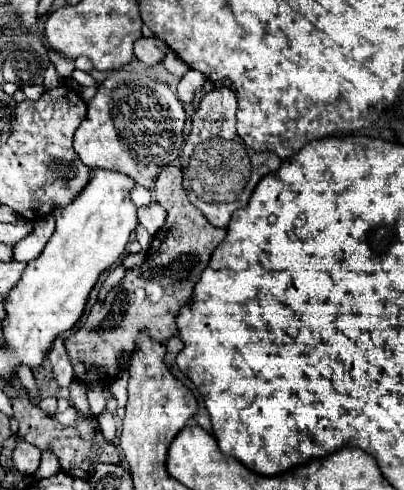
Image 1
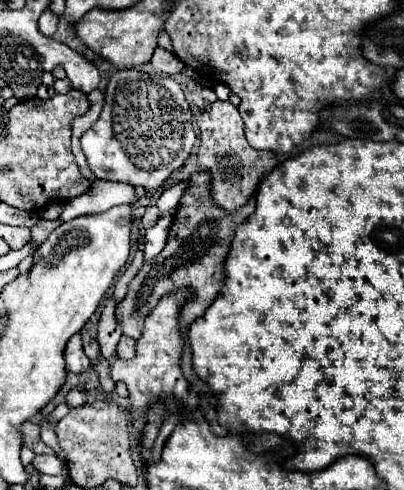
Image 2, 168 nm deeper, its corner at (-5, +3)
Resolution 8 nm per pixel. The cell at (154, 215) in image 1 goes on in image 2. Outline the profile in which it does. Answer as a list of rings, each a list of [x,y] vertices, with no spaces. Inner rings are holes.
[[[179,181],[179,183],[167,187],[167,189],[153,201],[153,205],[155,205],[157,211],[159,211],[159,215],[165,215],[165,213],[169,213],[169,211],[173,211],[173,209],[177,207],[179,197],[183,195],[183,185],[187,185],[187,181]]]

